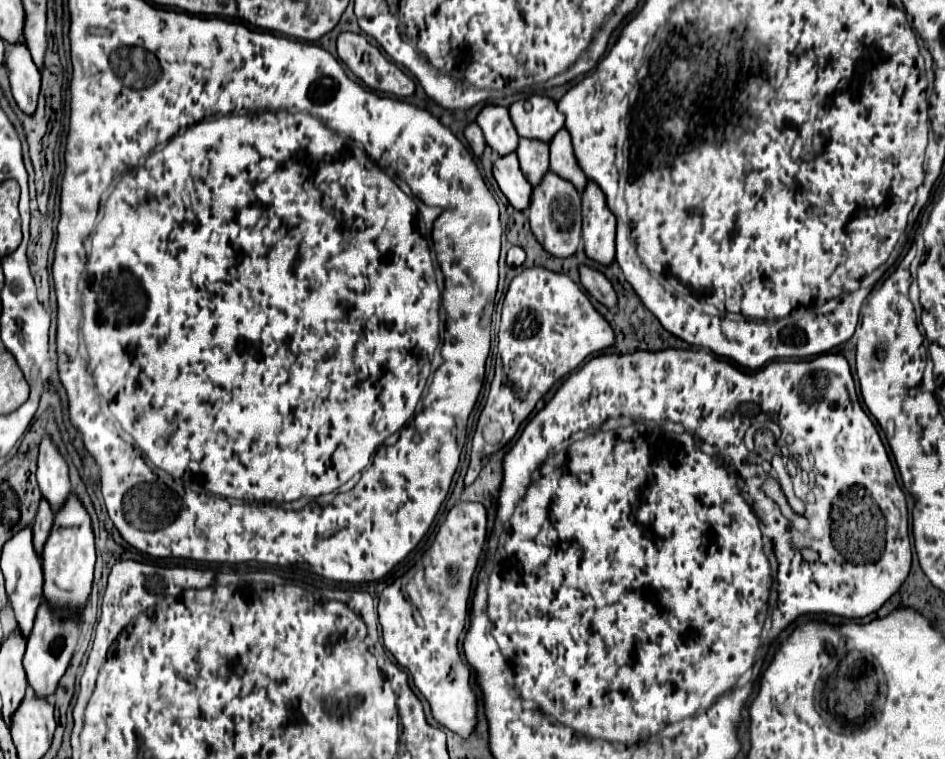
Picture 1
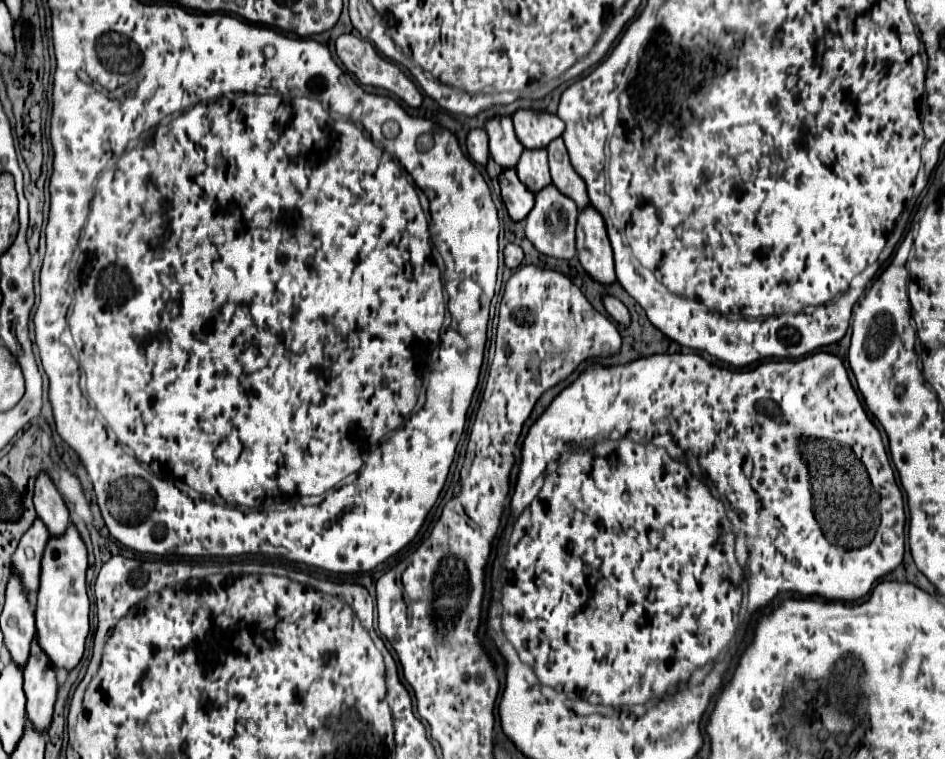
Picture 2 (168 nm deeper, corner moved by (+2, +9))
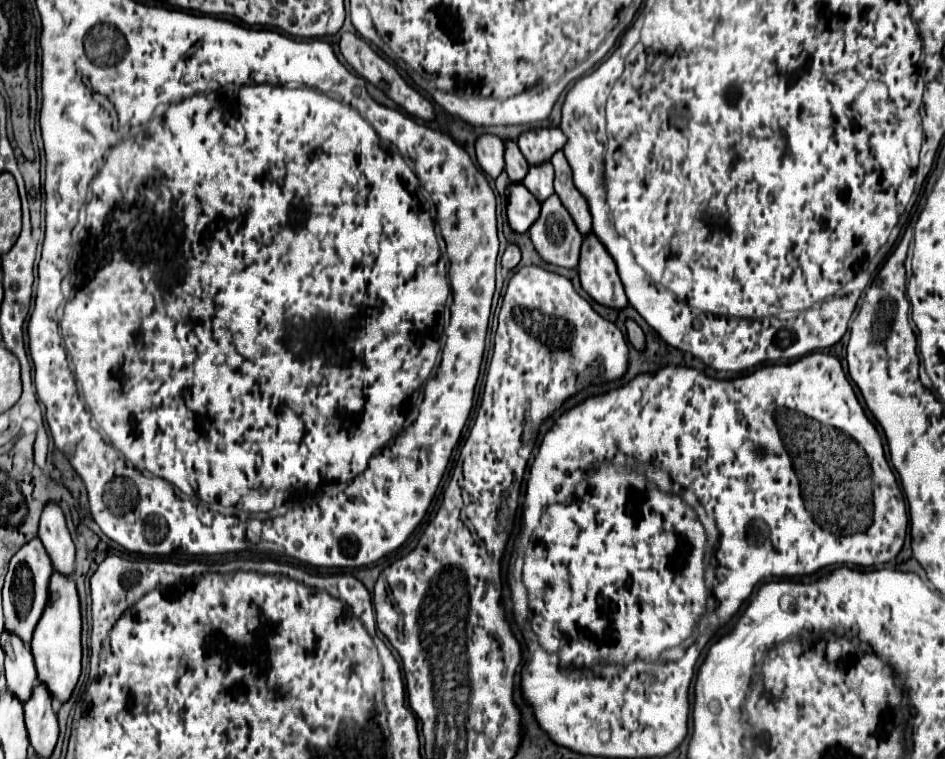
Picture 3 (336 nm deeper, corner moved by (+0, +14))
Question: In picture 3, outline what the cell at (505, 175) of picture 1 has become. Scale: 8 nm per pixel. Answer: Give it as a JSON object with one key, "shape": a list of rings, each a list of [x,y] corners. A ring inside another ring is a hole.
{"shape":[[[509,184],[507,194],[507,220],[513,232],[527,232],[533,222],[539,218],[541,204],[531,196],[531,192],[523,184]]]}

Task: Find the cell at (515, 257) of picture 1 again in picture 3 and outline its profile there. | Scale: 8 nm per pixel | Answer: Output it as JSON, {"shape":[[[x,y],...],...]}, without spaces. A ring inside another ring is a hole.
{"shape":[[[509,244],[509,246],[505,248],[505,252],[503,252],[501,266],[503,266],[505,270],[513,270],[513,268],[519,264],[519,260],[521,260],[521,252],[519,252],[519,248],[517,248],[515,244]]]}

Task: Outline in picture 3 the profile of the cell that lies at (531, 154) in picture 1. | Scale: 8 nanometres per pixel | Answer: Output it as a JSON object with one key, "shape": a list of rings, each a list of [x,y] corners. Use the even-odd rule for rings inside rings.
{"shape":[[[543,162],[539,166],[531,166],[527,176],[523,178],[523,186],[539,202],[545,202],[553,194],[553,166],[551,166],[551,162]]]}

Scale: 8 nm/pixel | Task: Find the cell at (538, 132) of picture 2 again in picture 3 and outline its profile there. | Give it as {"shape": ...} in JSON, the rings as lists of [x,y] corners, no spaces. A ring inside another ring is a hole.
{"shape":[[[535,128],[519,136],[517,146],[531,166],[551,160],[551,156],[565,146],[565,136],[559,128]]]}

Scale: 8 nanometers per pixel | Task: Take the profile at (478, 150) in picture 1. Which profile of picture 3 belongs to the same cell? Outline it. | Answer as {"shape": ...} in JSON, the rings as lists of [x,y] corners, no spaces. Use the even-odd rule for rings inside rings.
{"shape":[[[485,134],[475,144],[477,162],[485,174],[497,178],[505,170],[505,144],[493,134]]]}

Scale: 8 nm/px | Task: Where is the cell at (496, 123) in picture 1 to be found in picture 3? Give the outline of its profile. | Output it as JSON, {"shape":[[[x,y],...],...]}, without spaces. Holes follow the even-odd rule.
{"shape":[[[505,142],[505,148],[507,148],[507,154],[505,154],[505,164],[507,164],[507,174],[509,174],[509,180],[513,182],[513,184],[517,184],[517,182],[521,182],[523,180],[523,176],[527,174],[527,168],[529,168],[529,164],[527,164],[527,160],[523,158],[523,154],[519,152],[519,148],[517,148],[517,144],[515,142]]]}

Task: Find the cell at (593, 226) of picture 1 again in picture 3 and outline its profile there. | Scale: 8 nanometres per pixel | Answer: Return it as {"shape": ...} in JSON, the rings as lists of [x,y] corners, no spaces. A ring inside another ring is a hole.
{"shape":[[[595,234],[583,240],[579,258],[581,288],[601,306],[623,310],[629,306],[613,258],[605,252]]]}

